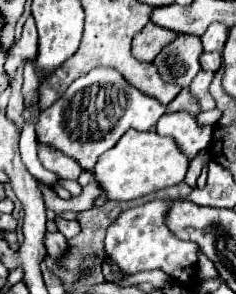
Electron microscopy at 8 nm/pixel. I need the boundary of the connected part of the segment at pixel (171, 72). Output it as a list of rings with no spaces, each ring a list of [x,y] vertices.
[[[178,34],[178,38],[174,38],[174,42],[170,42],[166,50],[162,50],[156,56],[154,66],[158,68],[164,82],[188,88],[192,78],[200,70],[198,62],[200,54],[202,54],[202,42],[198,36]]]

